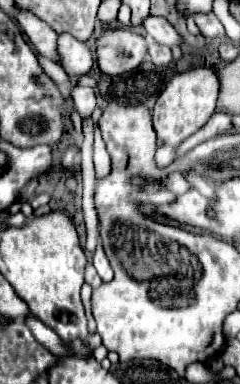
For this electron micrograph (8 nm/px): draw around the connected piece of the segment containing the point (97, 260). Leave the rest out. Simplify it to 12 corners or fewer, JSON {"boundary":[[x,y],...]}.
{"boundary":[[101,238],[93,252],[93,266],[103,282],[110,282],[114,277]]}

